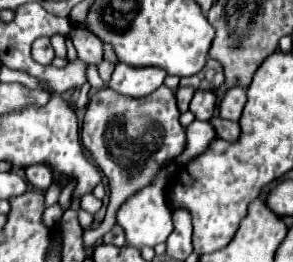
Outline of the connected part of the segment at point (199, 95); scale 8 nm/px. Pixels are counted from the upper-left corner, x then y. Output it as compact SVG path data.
M195 90L195 96L191 100L189 110L195 114L197 120L209 120L215 114L217 106L217 94L211 90Z

